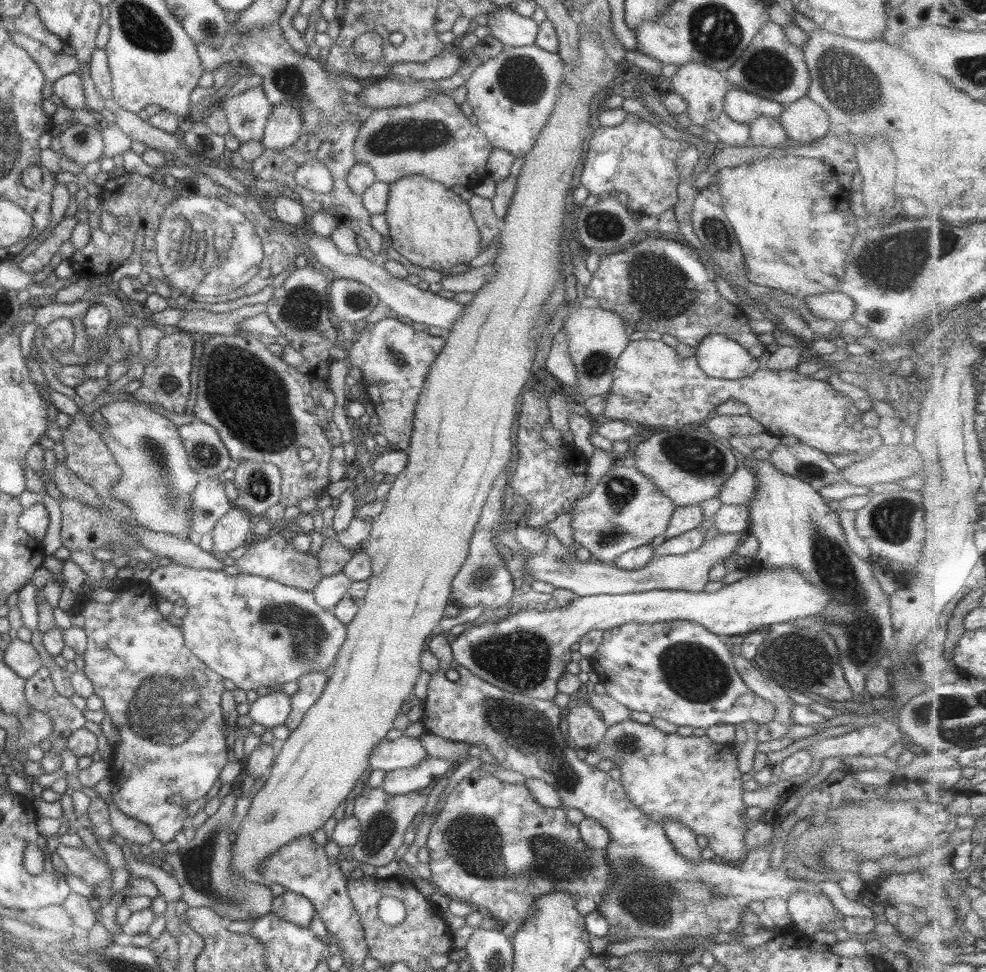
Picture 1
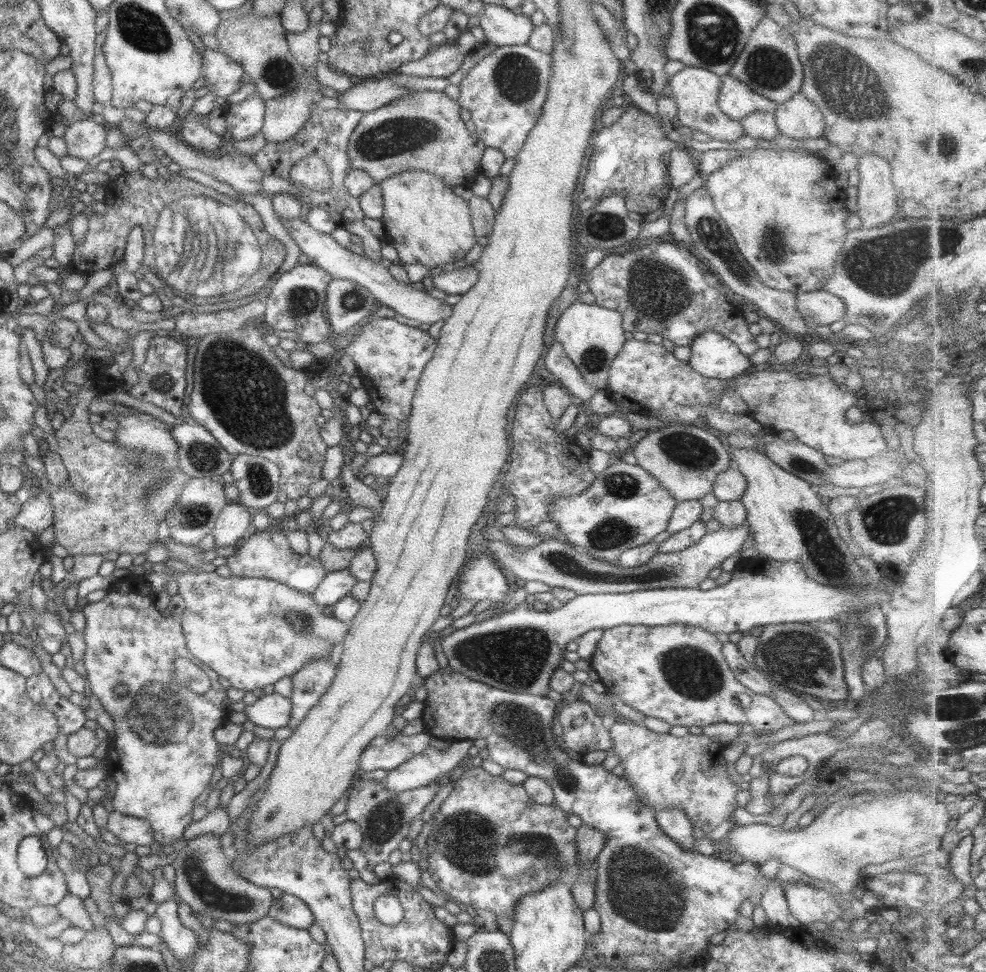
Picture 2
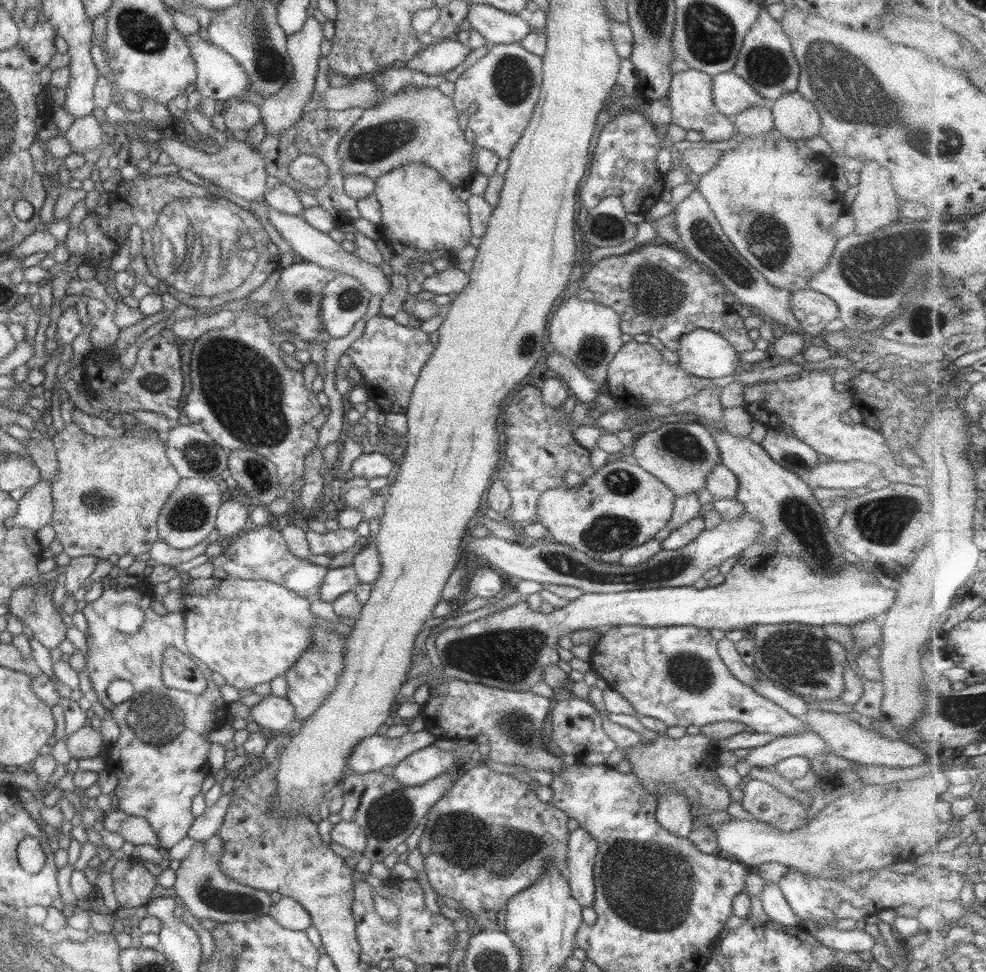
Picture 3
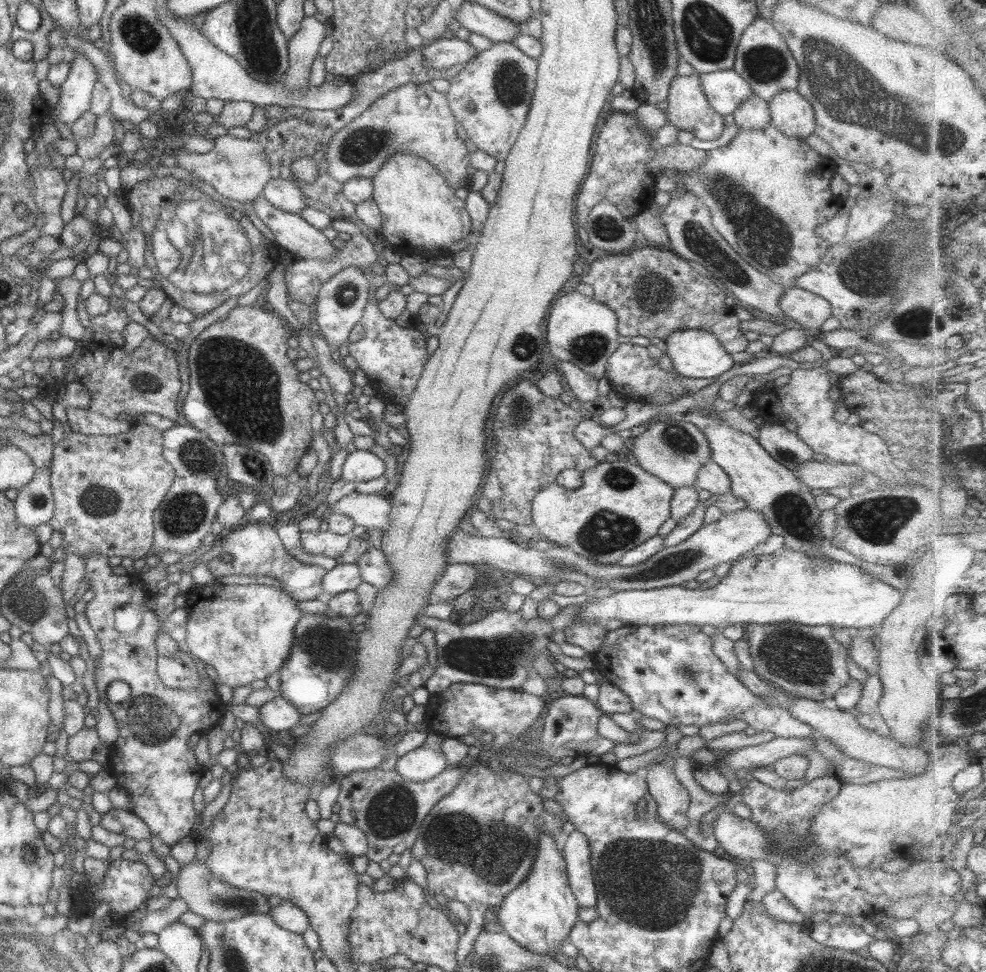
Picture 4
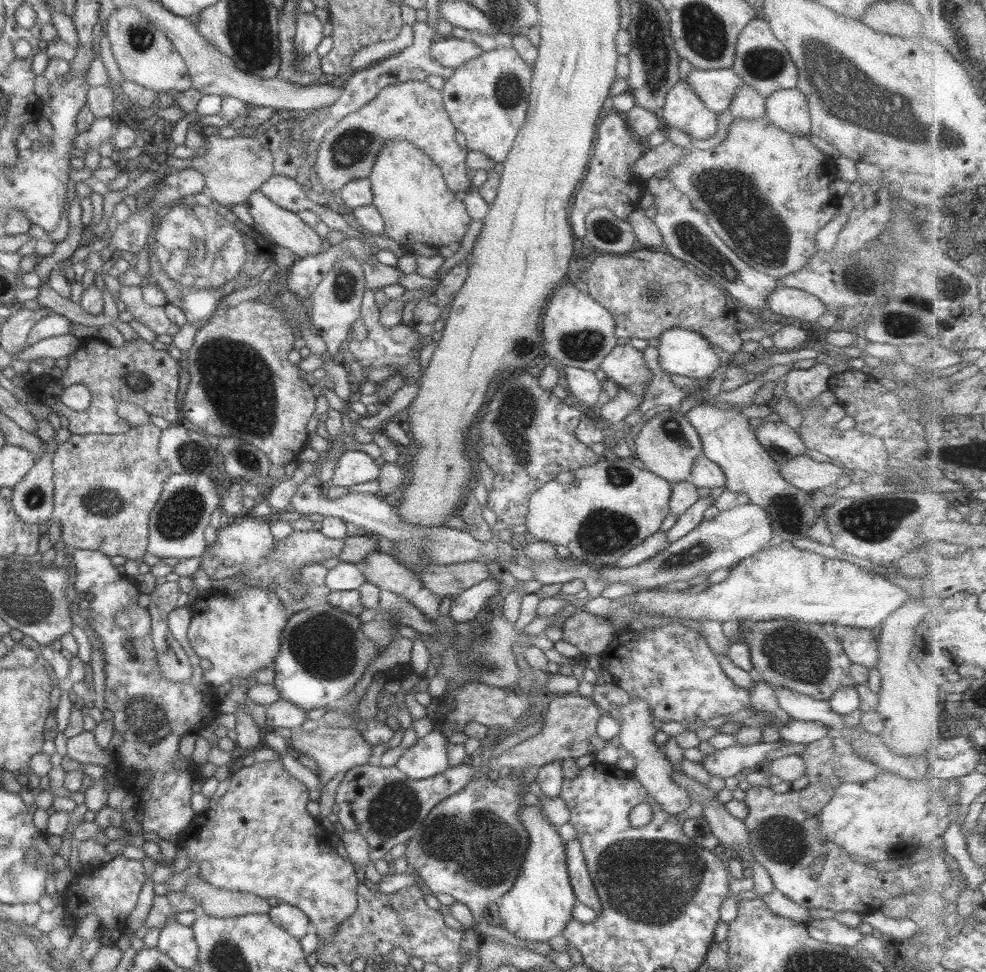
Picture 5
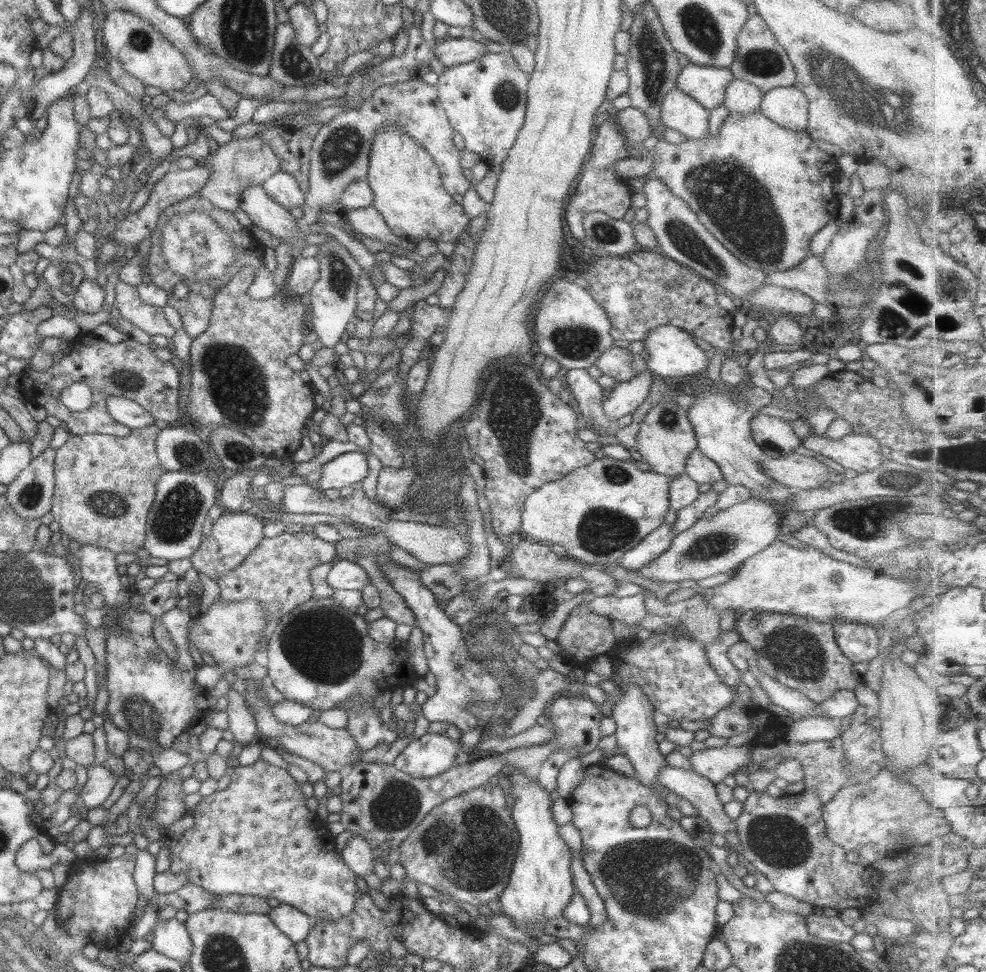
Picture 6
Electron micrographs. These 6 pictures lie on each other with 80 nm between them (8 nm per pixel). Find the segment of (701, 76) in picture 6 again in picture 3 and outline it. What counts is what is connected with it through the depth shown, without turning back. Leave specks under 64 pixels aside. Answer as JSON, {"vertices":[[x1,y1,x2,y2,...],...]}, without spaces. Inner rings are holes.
{"vertices":[[732,71,712,76,711,94,713,106,725,117,733,117,752,106,769,105,766,99]]}

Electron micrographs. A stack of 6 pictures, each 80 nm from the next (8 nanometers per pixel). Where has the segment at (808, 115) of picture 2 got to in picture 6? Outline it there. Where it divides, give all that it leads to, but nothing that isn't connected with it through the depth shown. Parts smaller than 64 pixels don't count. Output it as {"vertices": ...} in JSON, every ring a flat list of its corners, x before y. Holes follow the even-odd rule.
{"vertices":[[793,86,775,87,762,93,759,112,771,122,795,132,805,131,807,99]]}

